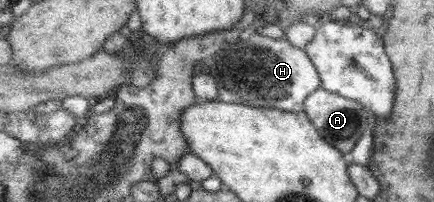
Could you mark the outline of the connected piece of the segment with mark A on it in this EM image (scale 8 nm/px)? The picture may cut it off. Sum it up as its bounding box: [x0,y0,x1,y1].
[303,87,369,156]

